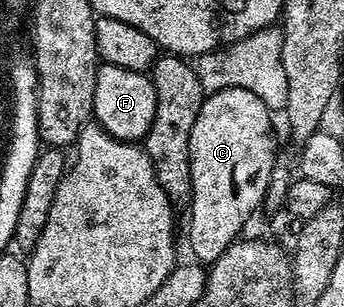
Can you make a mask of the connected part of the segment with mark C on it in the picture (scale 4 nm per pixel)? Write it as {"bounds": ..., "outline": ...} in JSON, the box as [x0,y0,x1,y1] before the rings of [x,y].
{"bounds":[190,87,276,264],"outline":[[[229,87],[209,92],[196,113],[190,138],[190,251],[199,264],[215,263],[239,238],[242,226],[263,206],[276,146],[270,136],[270,108],[248,93]]]}

